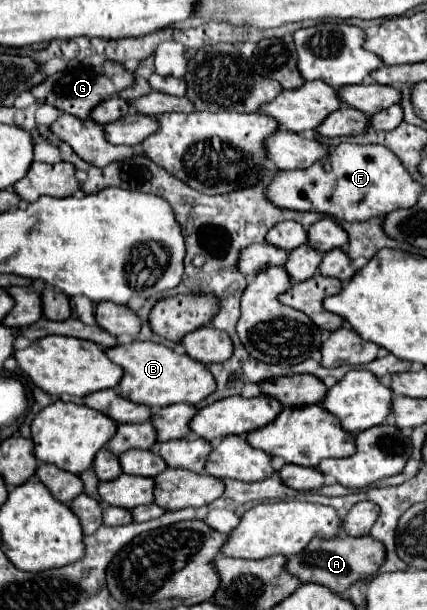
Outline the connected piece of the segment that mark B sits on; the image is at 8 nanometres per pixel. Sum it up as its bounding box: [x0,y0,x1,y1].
[104,341,216,409]

